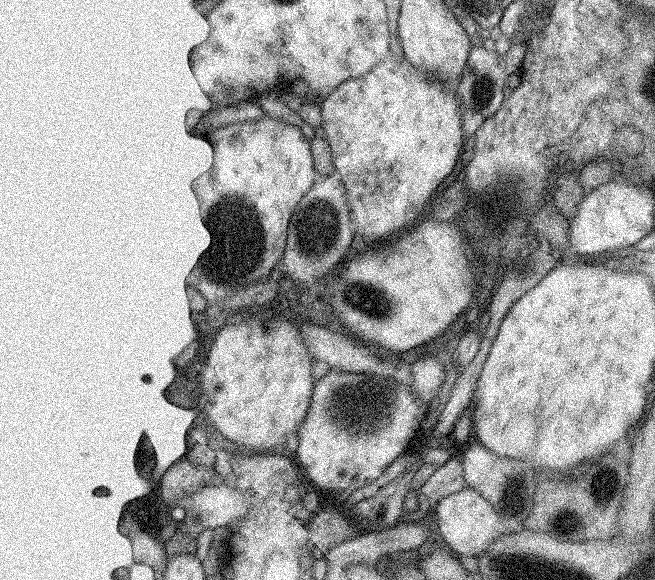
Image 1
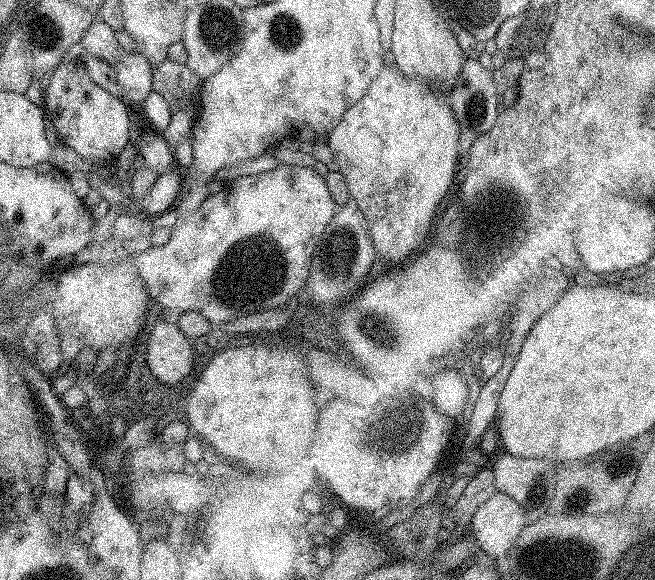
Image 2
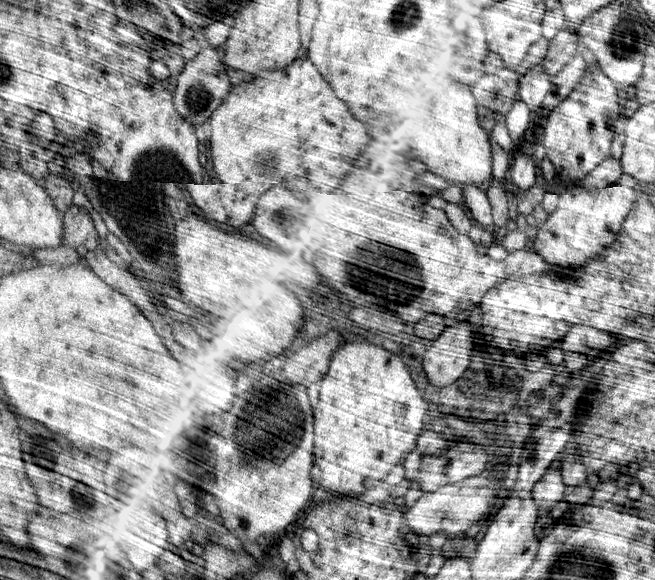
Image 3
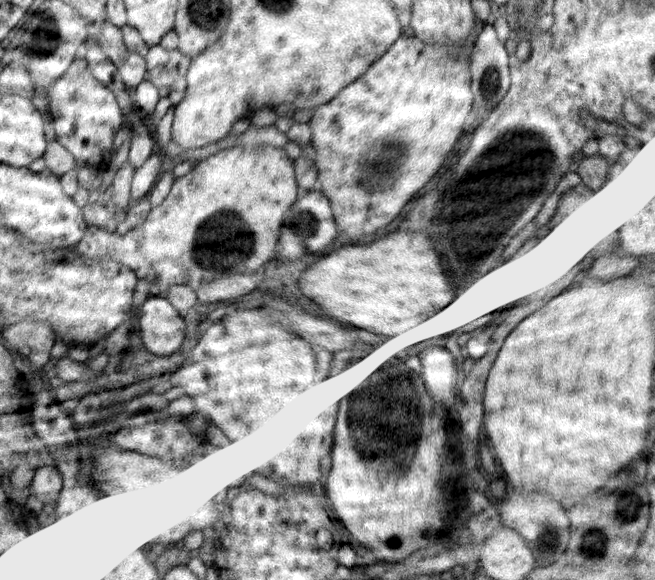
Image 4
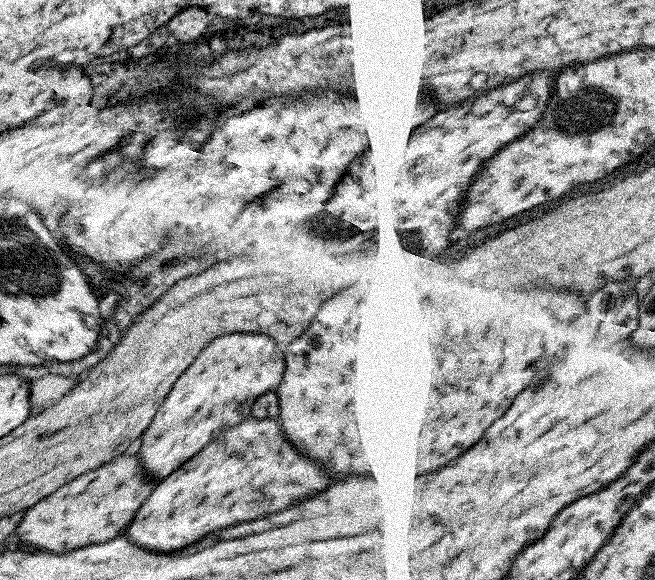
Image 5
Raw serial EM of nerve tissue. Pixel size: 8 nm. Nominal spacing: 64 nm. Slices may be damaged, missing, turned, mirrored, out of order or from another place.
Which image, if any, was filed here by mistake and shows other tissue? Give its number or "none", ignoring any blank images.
5

